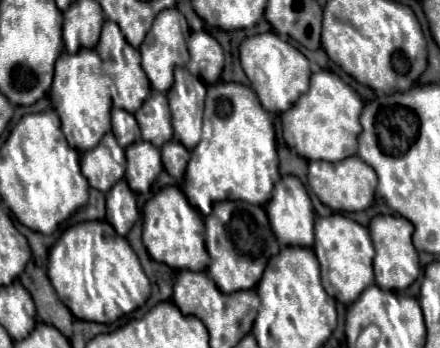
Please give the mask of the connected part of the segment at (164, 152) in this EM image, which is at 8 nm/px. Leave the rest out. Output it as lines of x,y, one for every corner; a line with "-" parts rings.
167,142
161,146
161,160
165,170
175,178
181,180
185,176
185,168
189,162
189,150
181,142

